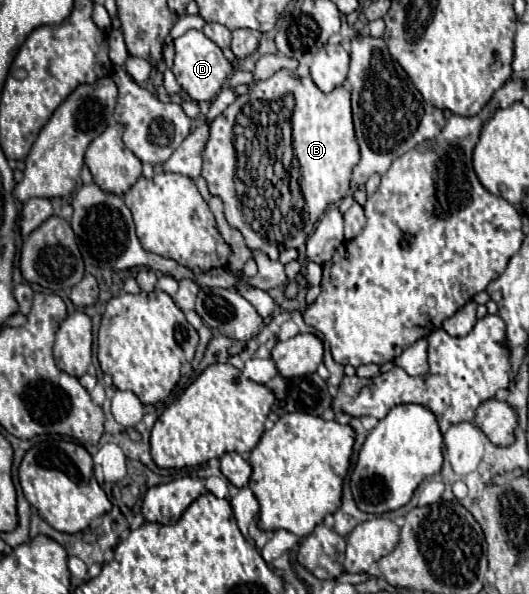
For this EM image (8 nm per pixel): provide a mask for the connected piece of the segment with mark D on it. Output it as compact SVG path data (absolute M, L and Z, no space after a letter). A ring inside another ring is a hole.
M191 29L185 35L181 35L179 39L175 39L175 65L173 65L173 73L177 83L181 85L181 89L197 103L201 101L211 101L223 87L227 75L233 71L231 63L223 57L221 49L209 41L201 31Z

